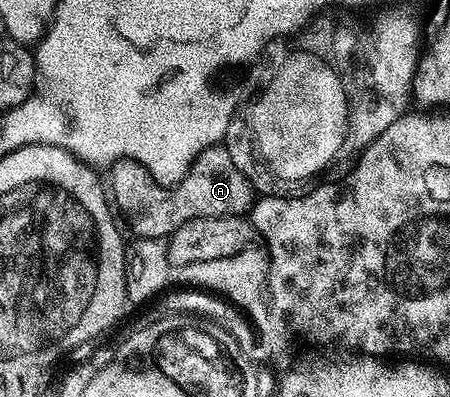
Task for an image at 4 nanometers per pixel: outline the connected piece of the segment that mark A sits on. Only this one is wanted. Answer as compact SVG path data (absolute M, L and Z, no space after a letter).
M211 150L202 152L196 158L196 162L188 170L188 174L181 182L169 188L167 185L158 184L155 180L143 178L134 184L126 184L122 188L122 212L131 220L130 228L138 238L148 240L161 240L169 237L171 232L175 232L184 222L204 218L205 216L240 216L245 217L253 209L256 199L254 187L251 186L248 177L236 168L236 162L232 162L232 154L224 150Z

